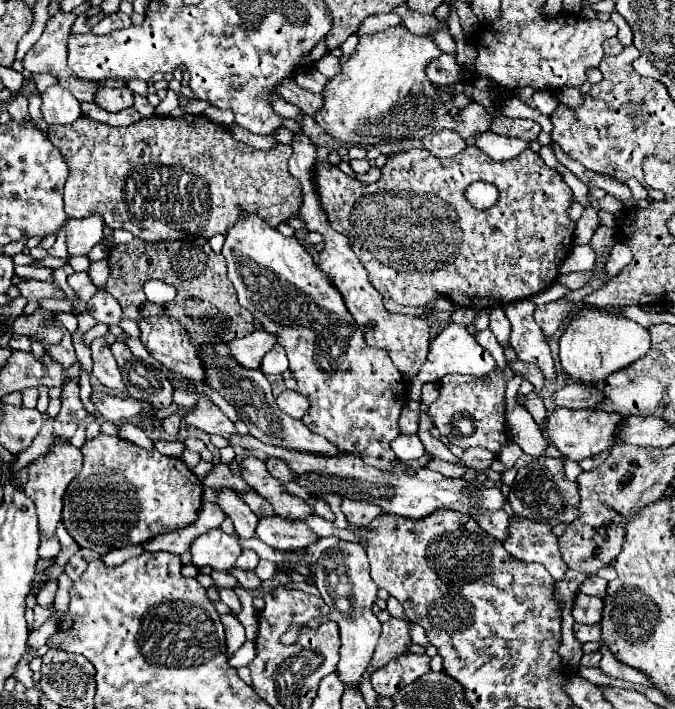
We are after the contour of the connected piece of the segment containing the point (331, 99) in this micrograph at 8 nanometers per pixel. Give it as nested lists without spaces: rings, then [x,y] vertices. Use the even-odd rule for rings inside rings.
[[[390,27],[382,33],[370,35],[370,37],[360,37],[360,43],[356,47],[356,53],[352,53],[344,65],[342,71],[328,81],[328,85],[322,91],[324,105],[316,113],[318,125],[336,141],[376,141],[376,143],[394,143],[402,139],[422,139],[434,129],[454,129],[466,139],[472,133],[478,131],[488,131],[492,117],[488,117],[486,109],[478,103],[470,103],[462,113],[460,113],[460,123],[456,123],[450,113],[444,109],[436,95],[436,87],[430,83],[426,77],[426,65],[440,55],[440,49],[432,43],[428,37],[416,37],[412,35],[406,27]]]

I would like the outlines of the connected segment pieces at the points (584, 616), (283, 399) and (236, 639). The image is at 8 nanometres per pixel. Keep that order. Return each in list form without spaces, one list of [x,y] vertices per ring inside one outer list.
[[[578,593],[574,597],[574,605],[572,605],[572,617],[576,623],[584,623],[584,625],[592,625],[592,623],[600,623],[602,619],[602,599]]]
[[[294,389],[282,391],[282,393],[276,397],[276,403],[278,403],[278,407],[280,407],[284,413],[292,415],[294,419],[302,419],[304,413],[306,413],[308,407],[310,407],[308,399],[306,399],[304,395],[298,395],[298,391],[294,391]]]
[[[226,613],[220,617],[222,625],[226,629],[226,645],[228,645],[228,657],[232,657],[234,651],[238,651],[244,645],[244,627],[238,621],[234,613]]]

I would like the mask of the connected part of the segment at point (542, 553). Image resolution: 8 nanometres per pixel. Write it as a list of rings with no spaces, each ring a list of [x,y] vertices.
[[[516,515],[510,519],[508,537],[502,543],[512,557],[542,563],[556,581],[564,577],[564,559],[560,559],[558,535],[554,535],[552,527],[546,523],[528,521]]]

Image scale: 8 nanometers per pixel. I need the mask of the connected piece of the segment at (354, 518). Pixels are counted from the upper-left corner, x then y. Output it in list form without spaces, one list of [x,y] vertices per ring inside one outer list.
[[[342,499],[340,503],[342,513],[346,515],[348,523],[356,523],[356,525],[364,525],[368,521],[372,521],[376,515],[380,515],[380,507],[366,503],[366,501],[354,501],[354,499]]]

